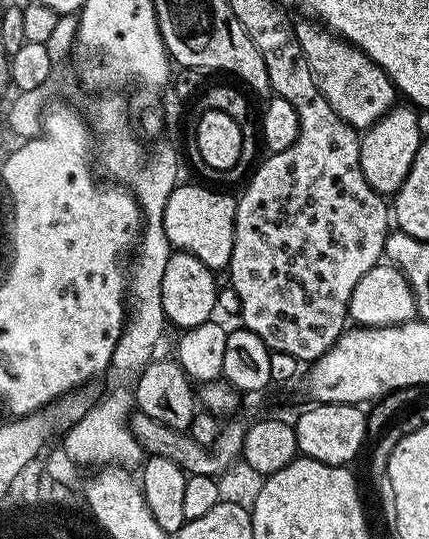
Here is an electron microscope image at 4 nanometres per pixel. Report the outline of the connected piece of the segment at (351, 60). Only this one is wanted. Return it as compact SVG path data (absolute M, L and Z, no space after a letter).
M302 20L306 21L294 25L294 34L304 51L304 59L308 59L312 79L316 79L316 87L320 87L320 95L328 99L332 111L336 111L336 115L340 115L340 119L344 119L344 123L348 123L353 129L371 129L396 104L396 90L390 82L390 76L376 62L368 59L364 51L360 51L343 37L337 37L313 20Z

